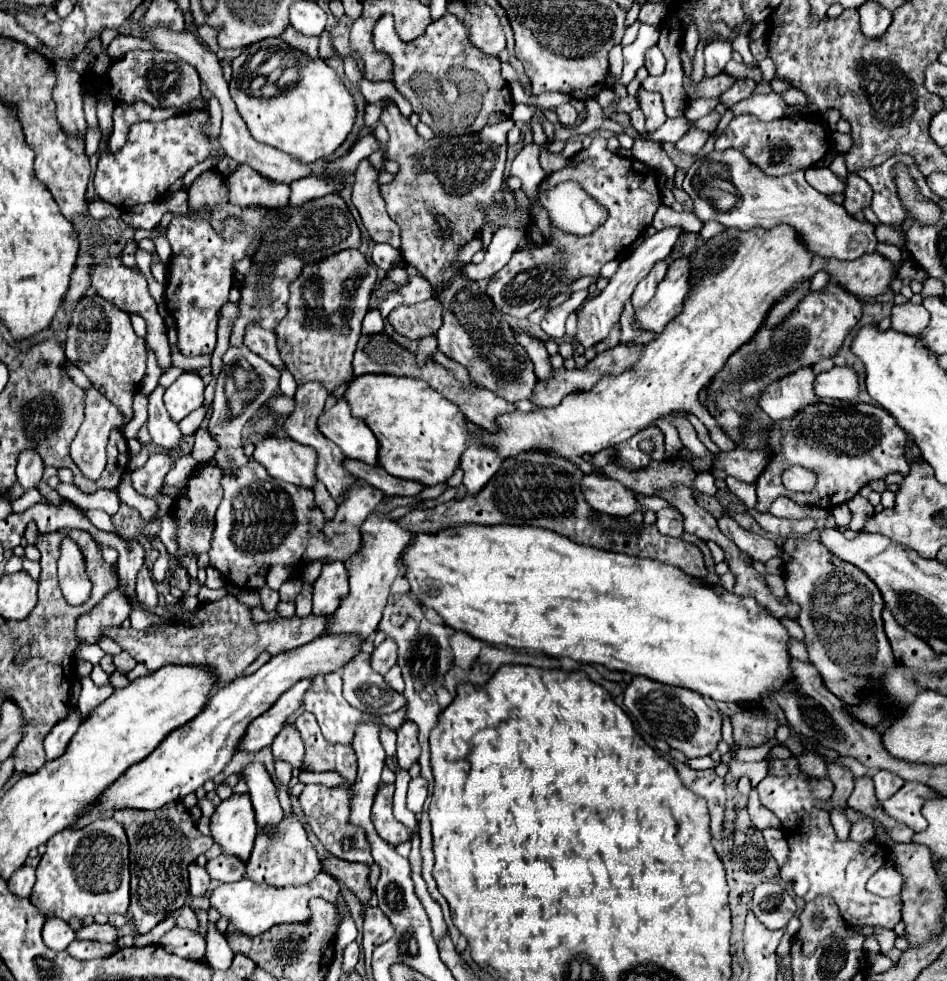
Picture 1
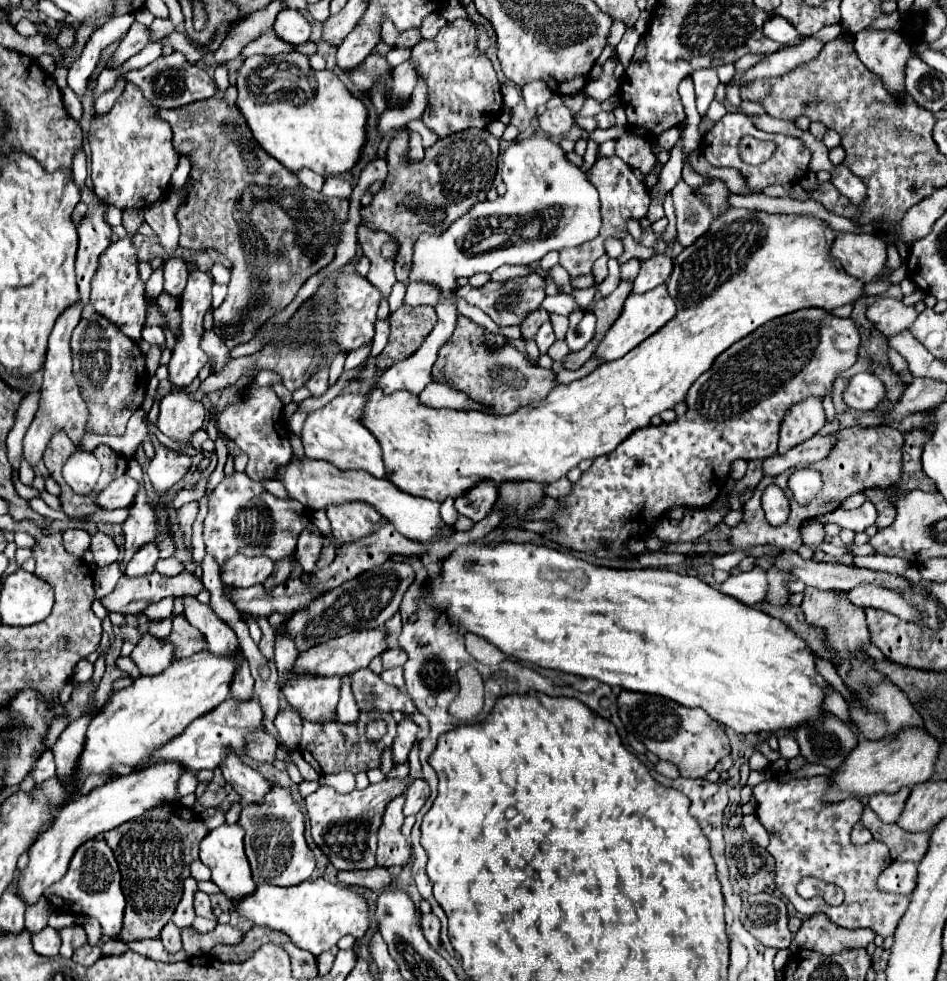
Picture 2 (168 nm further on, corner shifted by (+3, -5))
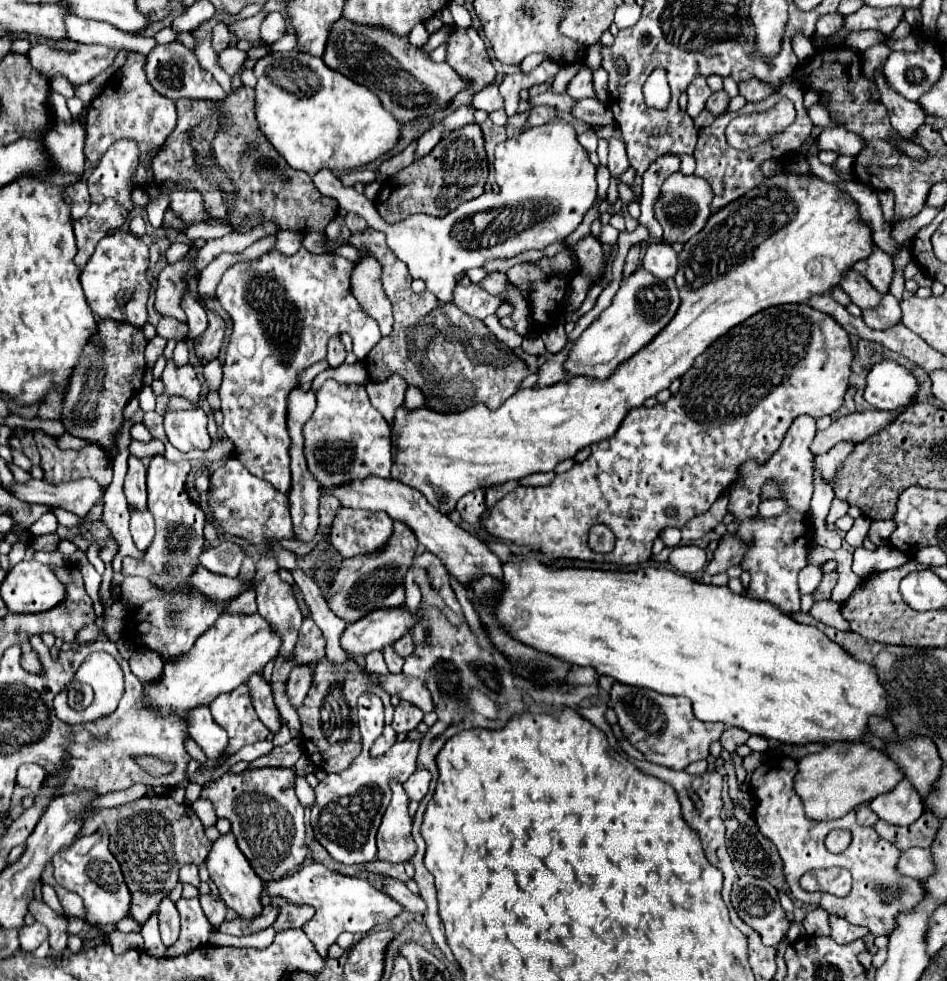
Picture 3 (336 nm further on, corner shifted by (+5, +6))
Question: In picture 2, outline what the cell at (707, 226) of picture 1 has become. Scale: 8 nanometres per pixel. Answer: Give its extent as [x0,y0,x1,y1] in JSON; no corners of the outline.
[671,181,713,247]

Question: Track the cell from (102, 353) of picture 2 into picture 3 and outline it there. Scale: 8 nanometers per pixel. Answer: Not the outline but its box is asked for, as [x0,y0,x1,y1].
[59,320,147,454]

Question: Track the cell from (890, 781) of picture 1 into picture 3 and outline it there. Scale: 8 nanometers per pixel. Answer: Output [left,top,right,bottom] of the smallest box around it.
[869,780,923,826]

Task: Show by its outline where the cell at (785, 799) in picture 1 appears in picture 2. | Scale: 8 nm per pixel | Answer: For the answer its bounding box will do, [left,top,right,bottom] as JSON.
[753,775,909,937]

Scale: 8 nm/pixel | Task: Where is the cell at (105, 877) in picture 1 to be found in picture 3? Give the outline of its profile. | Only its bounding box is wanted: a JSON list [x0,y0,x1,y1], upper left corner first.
[53,832,131,926]

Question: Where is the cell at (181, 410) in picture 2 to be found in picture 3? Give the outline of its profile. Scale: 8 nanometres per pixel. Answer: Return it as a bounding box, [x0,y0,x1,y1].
[165,410,211,450]

